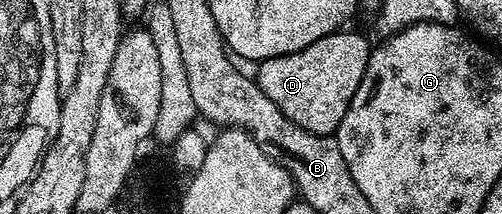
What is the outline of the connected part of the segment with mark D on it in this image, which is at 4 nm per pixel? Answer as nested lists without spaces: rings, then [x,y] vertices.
[[[345,31],[332,32],[303,50],[267,58],[257,65],[256,81],[263,94],[267,94],[291,122],[311,134],[333,136],[336,133],[367,70],[371,43],[357,32]]]

